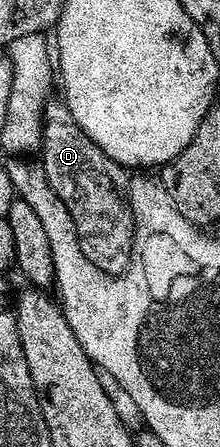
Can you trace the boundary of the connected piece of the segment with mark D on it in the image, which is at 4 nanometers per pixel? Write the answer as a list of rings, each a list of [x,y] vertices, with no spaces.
[[[60,99],[49,100],[44,106],[38,157],[50,187],[73,217],[83,254],[104,273],[123,273],[131,263],[132,237],[135,235],[135,219],[125,193],[125,166],[110,159],[102,147],[88,138]]]

